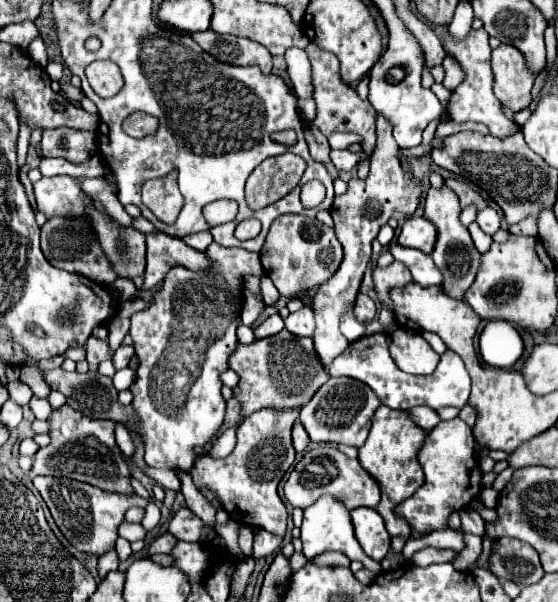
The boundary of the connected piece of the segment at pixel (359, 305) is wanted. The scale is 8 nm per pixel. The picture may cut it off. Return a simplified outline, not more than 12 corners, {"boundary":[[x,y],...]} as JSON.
{"boundary":[[367,294],[355,298],[355,316],[367,324],[377,314],[375,302]]}

